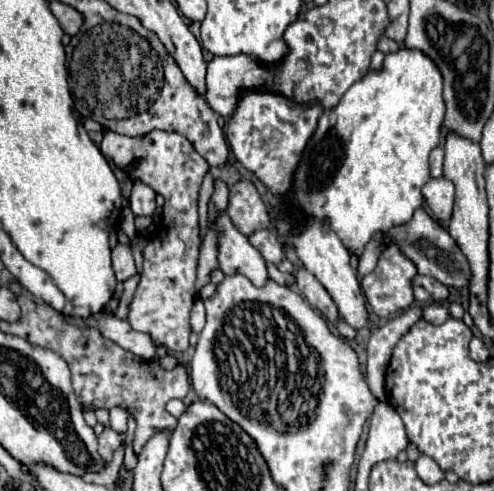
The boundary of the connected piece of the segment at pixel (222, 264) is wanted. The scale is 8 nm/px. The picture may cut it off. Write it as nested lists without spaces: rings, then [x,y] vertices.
[[[220,211],[214,219],[218,231],[218,267],[226,275],[246,275],[254,285],[264,285],[268,281],[266,261],[254,249],[246,235],[242,235],[230,221],[226,211]]]

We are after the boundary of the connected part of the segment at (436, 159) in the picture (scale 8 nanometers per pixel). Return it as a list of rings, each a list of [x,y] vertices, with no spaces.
[[[436,147],[430,153],[430,171],[432,171],[432,177],[440,177],[442,175],[442,161],[444,161],[444,149]]]

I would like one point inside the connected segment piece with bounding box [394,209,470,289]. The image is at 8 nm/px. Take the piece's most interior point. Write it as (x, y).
(423, 239)

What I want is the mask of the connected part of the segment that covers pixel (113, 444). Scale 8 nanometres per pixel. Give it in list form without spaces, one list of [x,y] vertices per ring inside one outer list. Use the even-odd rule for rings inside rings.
[[[104,429],[104,433],[98,437],[98,453],[106,465],[112,461],[112,453],[120,447],[122,441],[124,441],[124,437],[112,429]]]

